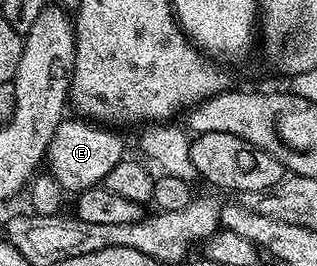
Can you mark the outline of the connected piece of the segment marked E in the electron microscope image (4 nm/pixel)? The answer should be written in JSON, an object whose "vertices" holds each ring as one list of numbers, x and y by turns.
{"vertices":[[69,116,61,121,51,140,47,170,56,176,65,191,80,192,102,185,107,172,111,172,111,168,115,168,115,164,119,164,125,157,125,142,113,128,81,116]]}

